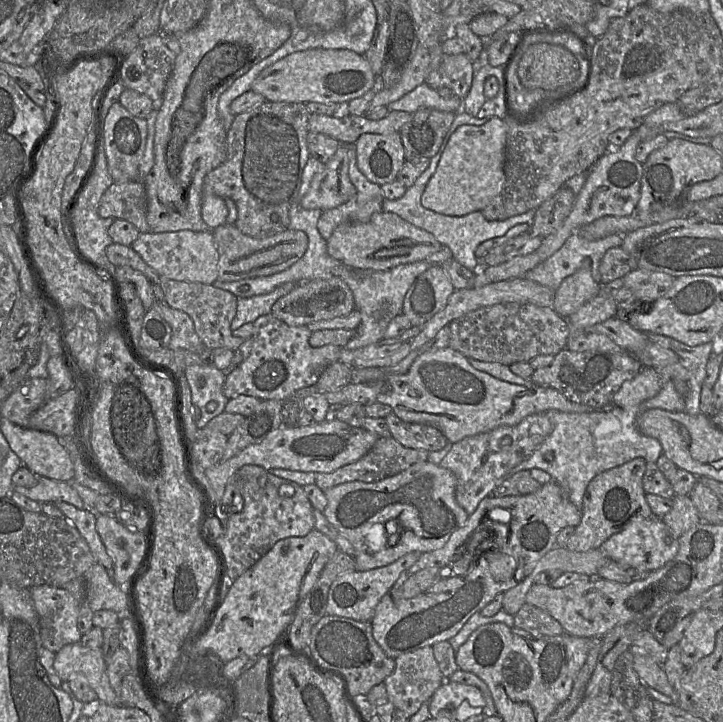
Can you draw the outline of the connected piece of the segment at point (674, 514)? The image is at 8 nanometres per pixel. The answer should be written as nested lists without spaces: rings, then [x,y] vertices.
[[[675,495],[670,512],[662,517],[674,537],[681,535],[700,523],[700,513],[689,496]]]

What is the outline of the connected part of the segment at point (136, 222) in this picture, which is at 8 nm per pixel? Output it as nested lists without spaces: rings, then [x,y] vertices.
[[[139,180],[113,183],[100,199],[98,214],[102,218],[127,220],[140,233],[150,232],[146,221],[147,196],[144,183]]]

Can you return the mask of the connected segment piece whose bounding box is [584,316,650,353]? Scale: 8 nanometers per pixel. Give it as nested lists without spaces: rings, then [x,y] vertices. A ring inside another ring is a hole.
[[[616,316],[588,327],[584,331],[605,334],[629,353],[642,351],[650,343],[647,334],[634,328],[628,321],[623,321]]]

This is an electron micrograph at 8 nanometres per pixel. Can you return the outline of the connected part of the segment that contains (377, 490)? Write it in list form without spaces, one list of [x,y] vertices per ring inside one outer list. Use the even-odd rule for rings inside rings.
[[[428,460],[418,462],[394,476],[376,482],[352,481],[324,490],[327,506],[323,514],[355,548],[355,570],[366,571],[387,566],[414,551],[426,553],[444,547],[451,535],[462,528],[469,517],[456,501],[456,484],[456,476],[449,469]]]

